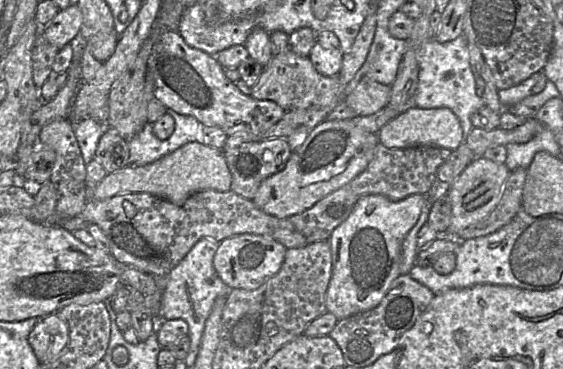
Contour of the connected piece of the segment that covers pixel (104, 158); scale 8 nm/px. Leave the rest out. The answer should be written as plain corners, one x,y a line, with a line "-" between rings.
107,129
99,139
95,158
107,173
129,166
129,145
113,129

